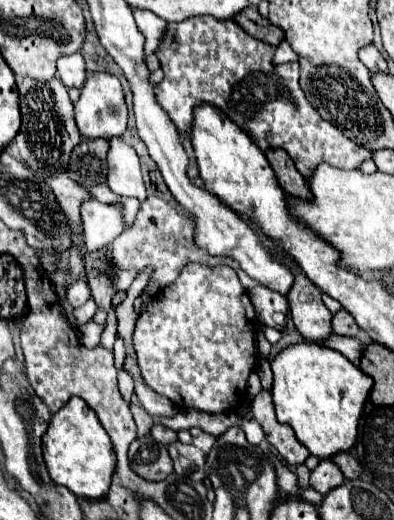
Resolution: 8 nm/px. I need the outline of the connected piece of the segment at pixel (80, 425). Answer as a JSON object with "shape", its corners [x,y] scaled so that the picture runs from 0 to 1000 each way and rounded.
{"shape":[[[180,763],[129,802],[124,825],[109,837],[109,879],[135,929],[170,937],[190,956],[256,960],[277,948],[292,902],[287,852],[241,790],[231,790],[231,783],[211,767]]]}

